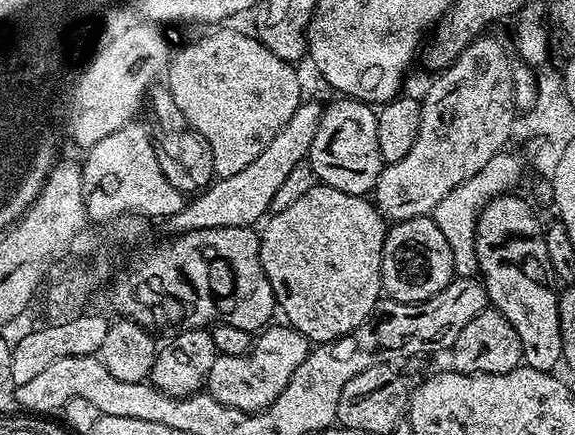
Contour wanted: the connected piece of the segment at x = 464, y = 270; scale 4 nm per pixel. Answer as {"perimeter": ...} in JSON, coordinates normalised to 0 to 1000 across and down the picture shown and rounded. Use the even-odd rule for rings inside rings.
{"perimeter":[[[873,347],[864,352],[819,411],[798,421],[791,439],[777,439],[763,467],[757,467],[751,485],[753,510],[770,531],[777,559],[788,579],[791,602],[791,628],[795,637],[828,639],[833,621],[830,616],[830,579],[826,577],[826,531],[830,529],[830,497],[837,490],[837,478],[854,460],[856,453],[868,453],[883,446],[899,425],[899,414],[906,407],[906,395],[917,384],[917,370],[899,352]]]}

